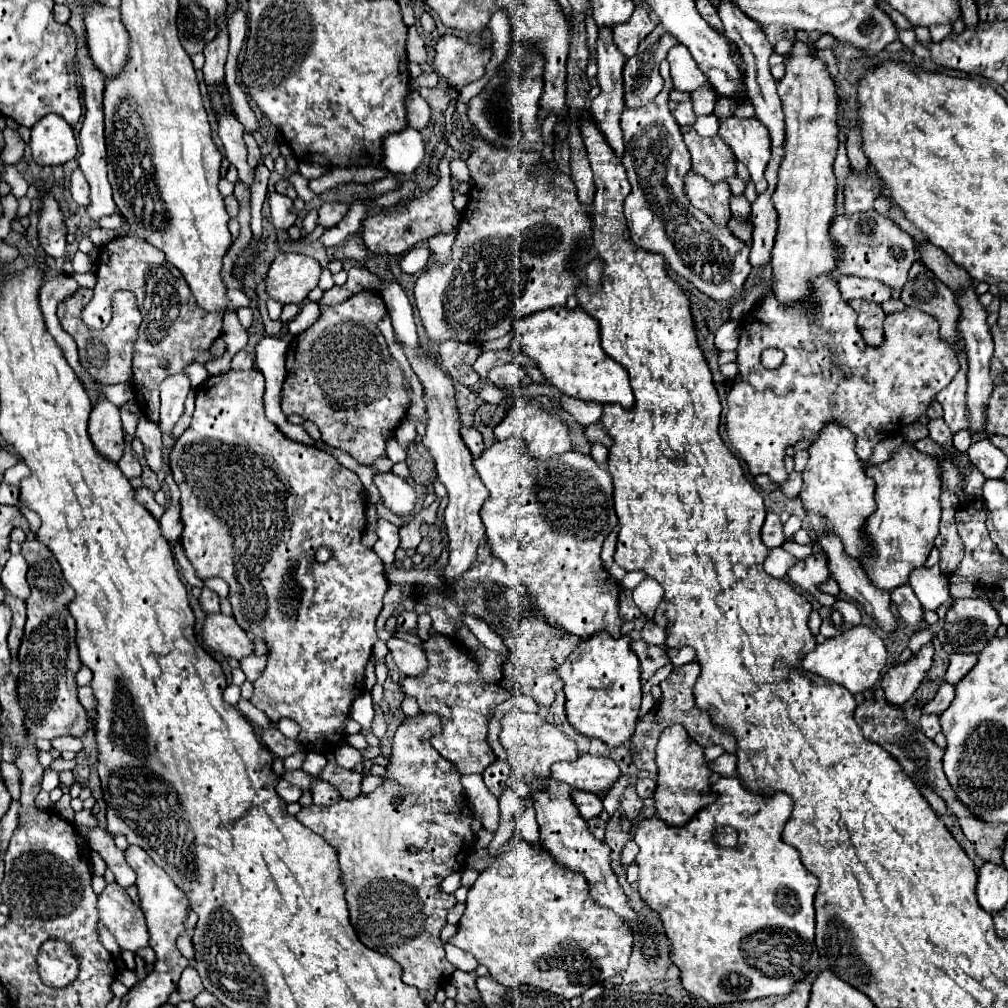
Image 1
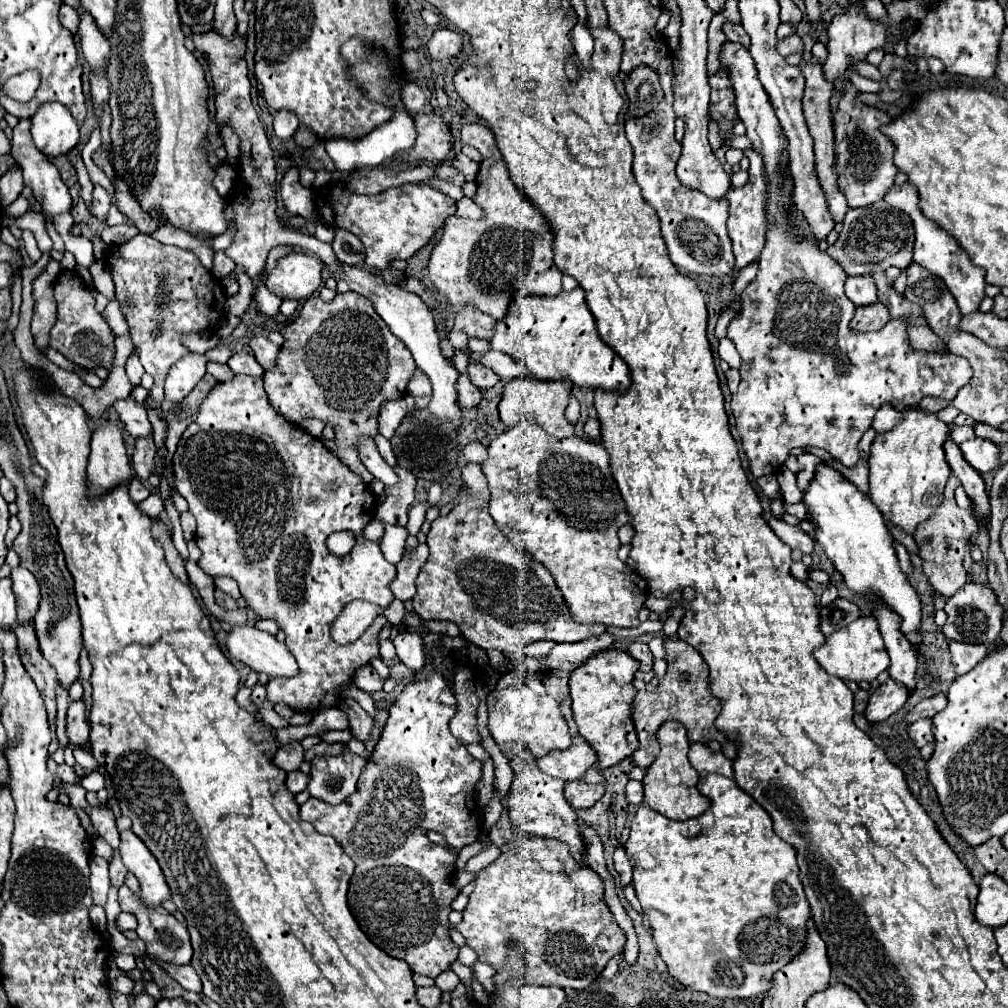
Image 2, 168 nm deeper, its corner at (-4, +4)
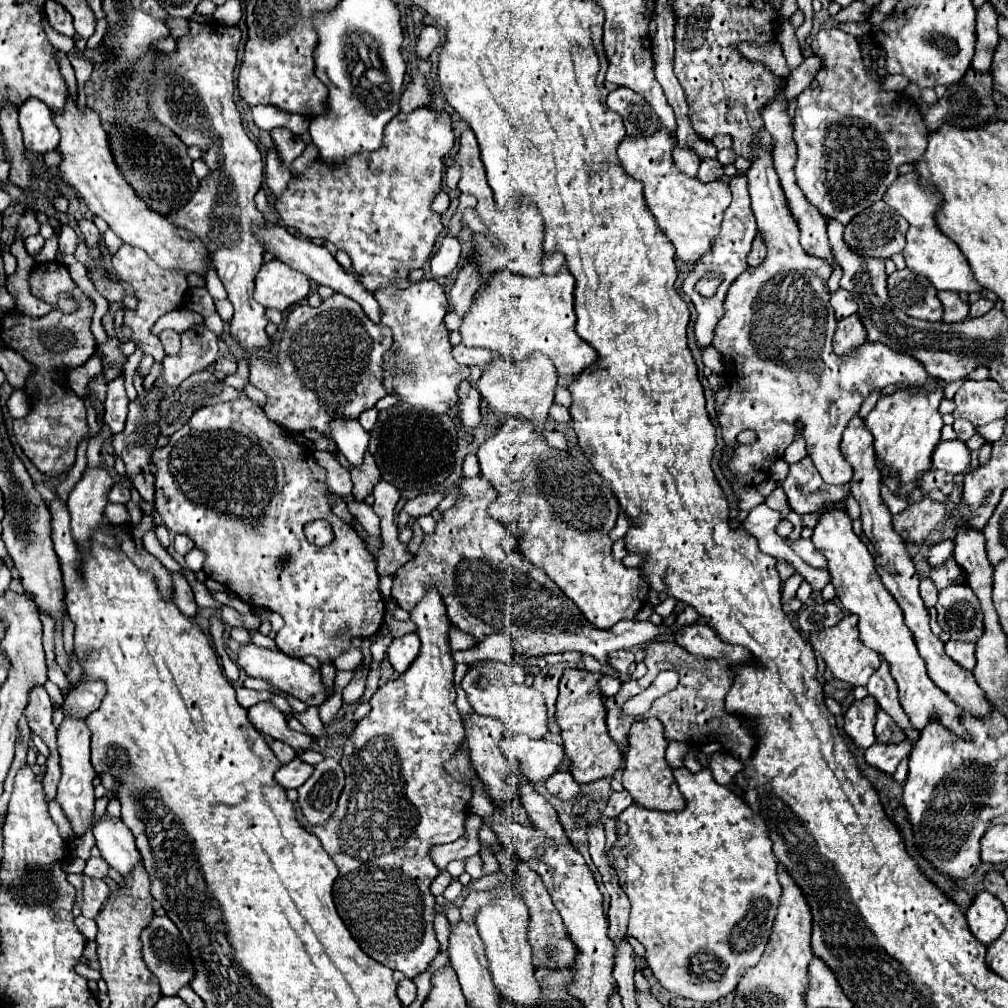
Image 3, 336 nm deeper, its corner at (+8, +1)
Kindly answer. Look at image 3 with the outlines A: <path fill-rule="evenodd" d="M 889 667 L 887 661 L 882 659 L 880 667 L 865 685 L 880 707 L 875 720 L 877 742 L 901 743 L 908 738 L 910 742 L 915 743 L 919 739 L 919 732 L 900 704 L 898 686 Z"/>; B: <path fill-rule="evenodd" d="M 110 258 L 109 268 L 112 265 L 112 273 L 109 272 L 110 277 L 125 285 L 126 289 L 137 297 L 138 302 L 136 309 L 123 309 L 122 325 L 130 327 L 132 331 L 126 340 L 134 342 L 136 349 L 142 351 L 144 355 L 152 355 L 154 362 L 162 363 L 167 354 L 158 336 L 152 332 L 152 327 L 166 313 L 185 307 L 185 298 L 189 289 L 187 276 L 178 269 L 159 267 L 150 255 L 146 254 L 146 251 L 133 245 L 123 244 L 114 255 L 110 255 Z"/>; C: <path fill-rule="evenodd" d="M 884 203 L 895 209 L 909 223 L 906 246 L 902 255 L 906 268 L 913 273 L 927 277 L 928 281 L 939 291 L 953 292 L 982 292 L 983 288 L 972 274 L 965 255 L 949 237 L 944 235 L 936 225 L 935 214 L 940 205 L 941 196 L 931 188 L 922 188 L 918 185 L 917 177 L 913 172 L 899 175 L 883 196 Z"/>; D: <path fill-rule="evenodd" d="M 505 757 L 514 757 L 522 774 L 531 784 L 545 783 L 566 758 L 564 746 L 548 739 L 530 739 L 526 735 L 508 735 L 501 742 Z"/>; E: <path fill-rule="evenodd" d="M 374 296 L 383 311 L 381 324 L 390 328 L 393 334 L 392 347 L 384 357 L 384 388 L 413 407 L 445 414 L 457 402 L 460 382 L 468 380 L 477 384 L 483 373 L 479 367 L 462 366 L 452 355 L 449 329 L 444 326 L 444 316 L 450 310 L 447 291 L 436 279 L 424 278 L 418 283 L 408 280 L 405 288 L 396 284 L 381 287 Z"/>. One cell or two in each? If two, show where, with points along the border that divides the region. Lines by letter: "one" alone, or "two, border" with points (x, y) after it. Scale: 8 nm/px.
A: two, border (880, 710), (883, 710), (907, 737)
B: one
C: one
D: one
E: one

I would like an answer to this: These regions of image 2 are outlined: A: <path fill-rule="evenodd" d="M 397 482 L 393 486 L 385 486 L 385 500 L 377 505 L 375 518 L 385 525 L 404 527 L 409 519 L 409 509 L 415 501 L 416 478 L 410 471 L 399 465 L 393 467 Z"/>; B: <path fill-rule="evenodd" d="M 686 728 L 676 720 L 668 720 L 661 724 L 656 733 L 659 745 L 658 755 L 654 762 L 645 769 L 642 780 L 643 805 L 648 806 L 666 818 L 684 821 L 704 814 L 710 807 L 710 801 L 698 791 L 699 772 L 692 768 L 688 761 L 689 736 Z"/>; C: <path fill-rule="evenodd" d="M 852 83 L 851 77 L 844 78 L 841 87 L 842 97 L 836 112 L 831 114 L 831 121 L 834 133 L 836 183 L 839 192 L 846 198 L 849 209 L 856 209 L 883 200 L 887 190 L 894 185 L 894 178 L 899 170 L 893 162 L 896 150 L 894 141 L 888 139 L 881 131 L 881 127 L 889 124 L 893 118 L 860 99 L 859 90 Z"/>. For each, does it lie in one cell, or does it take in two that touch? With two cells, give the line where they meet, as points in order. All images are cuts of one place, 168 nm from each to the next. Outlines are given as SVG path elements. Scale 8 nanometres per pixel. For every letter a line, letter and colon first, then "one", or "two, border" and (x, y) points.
A: one
B: one
C: one

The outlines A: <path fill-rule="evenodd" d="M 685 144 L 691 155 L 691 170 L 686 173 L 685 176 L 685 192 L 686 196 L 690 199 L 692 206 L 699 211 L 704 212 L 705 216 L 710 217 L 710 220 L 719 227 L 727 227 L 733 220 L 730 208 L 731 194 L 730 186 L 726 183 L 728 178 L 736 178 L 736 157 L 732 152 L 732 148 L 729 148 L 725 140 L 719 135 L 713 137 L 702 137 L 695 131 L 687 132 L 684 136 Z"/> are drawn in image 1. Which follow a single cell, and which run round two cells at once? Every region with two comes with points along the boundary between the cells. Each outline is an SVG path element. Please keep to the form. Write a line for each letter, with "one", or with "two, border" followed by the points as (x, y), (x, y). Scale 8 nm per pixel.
A: two, border (691, 170), (711, 182), (725, 183)

